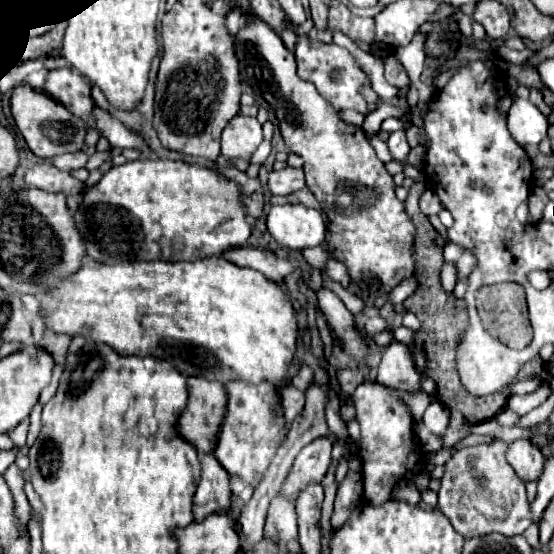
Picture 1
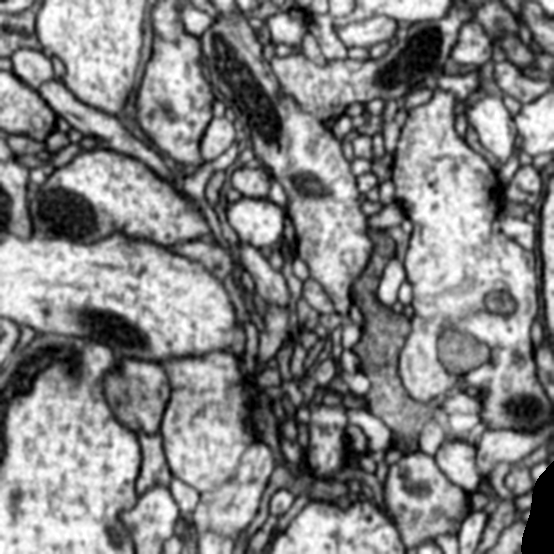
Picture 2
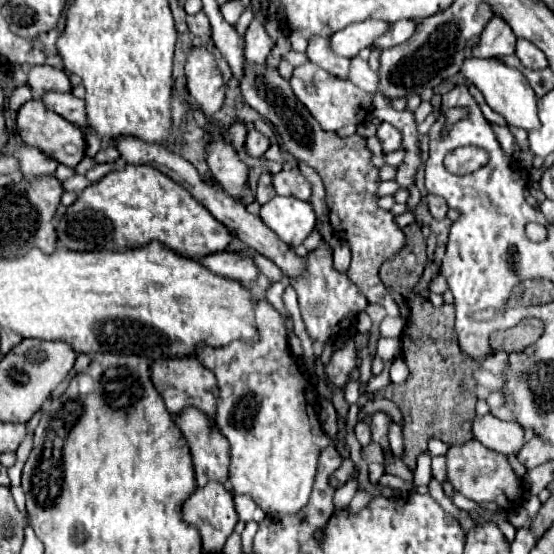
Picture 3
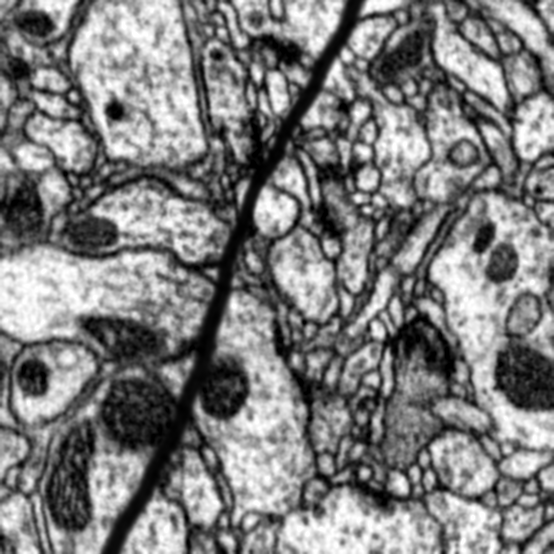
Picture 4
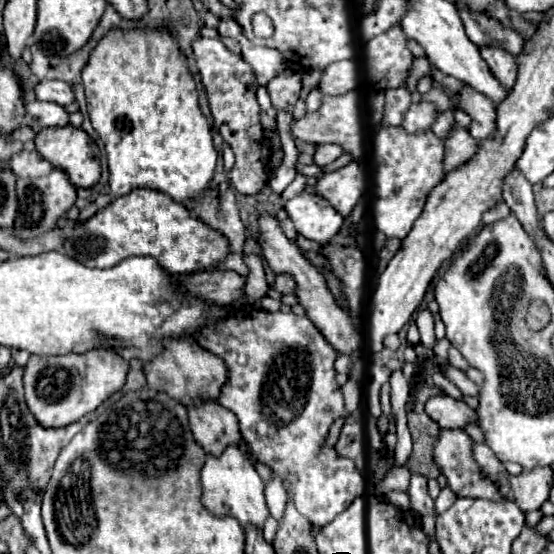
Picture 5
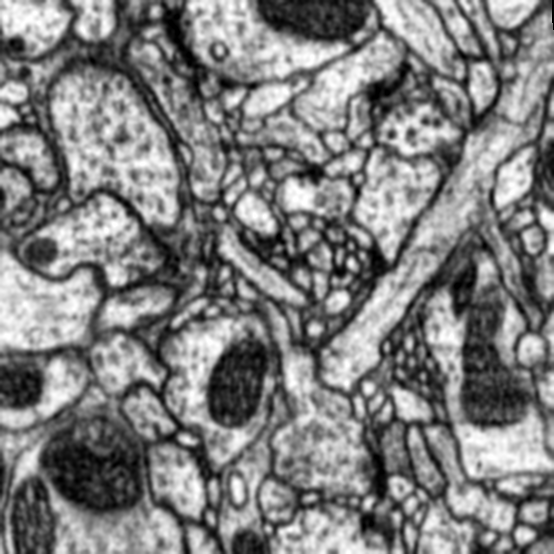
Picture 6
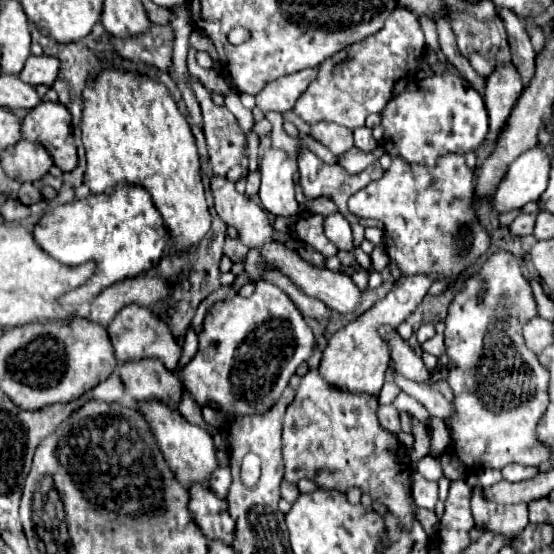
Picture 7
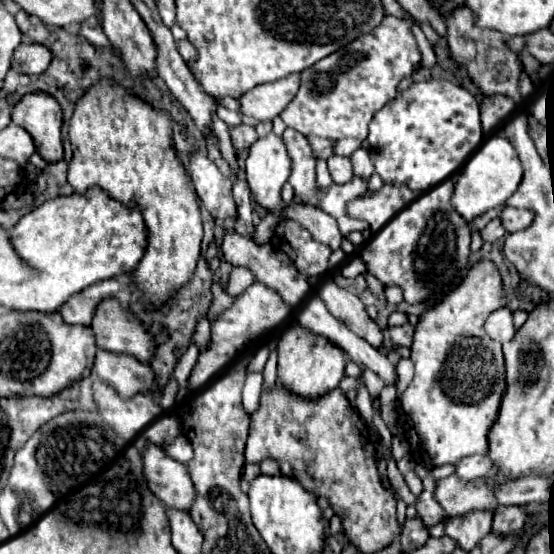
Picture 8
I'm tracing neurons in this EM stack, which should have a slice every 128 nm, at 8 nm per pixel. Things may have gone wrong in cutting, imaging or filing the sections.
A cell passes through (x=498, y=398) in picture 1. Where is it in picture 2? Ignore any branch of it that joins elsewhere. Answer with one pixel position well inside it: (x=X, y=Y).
(x=384, y=333)

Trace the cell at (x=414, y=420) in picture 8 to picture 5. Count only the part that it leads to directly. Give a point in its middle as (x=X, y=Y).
(x=536, y=412)

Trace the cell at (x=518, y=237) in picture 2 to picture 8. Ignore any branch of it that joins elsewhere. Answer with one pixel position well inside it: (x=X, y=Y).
(x=513, y=220)

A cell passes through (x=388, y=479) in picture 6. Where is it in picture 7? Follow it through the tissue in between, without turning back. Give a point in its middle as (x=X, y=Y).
(x=430, y=468)

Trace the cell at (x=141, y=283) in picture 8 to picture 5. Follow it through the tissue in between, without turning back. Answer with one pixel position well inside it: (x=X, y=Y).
(x=139, y=94)

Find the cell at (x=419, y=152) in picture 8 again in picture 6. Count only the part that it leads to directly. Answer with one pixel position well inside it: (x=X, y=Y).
(x=414, y=128)

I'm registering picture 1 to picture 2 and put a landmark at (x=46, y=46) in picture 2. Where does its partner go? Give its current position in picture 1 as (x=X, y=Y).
(x=69, y=65)

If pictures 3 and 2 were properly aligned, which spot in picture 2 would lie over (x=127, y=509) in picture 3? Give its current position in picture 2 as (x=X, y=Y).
(x=67, y=493)

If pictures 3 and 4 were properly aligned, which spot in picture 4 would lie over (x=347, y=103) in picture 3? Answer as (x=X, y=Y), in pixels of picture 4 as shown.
(x=329, y=95)

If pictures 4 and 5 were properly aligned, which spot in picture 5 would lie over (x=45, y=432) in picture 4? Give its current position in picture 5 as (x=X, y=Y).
(x=54, y=443)

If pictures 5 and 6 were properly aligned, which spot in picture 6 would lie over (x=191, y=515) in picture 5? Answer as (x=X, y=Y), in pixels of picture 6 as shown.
(x=139, y=521)

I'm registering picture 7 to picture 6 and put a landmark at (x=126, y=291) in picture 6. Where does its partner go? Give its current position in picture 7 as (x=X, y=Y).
(x=146, y=272)

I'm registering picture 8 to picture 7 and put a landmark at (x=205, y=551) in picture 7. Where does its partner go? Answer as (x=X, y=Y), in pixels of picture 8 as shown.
(x=172, y=533)

